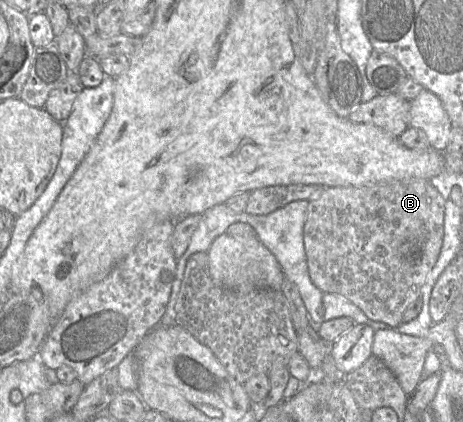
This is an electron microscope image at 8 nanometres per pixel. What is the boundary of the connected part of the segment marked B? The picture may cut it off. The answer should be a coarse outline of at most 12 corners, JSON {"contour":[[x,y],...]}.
{"contour":[[427,179],[324,188],[311,281],[391,328],[438,260]]}

